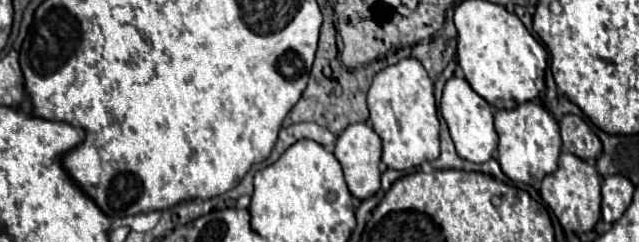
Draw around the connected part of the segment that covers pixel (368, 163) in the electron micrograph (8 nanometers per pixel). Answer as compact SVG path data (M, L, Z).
M355 123L349 125L339 137L337 137L337 145L335 145L335 157L343 167L345 173L345 181L347 187L351 191L353 197L357 199L369 199L373 197L381 183L379 183L379 163L381 163L381 139L379 135L373 131L373 127L369 123Z

